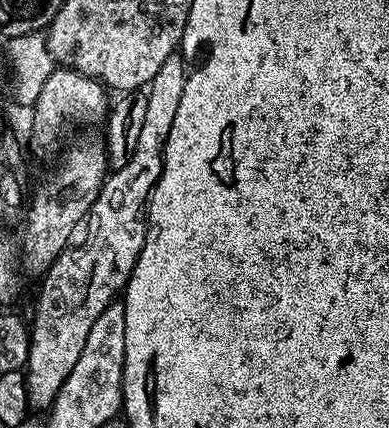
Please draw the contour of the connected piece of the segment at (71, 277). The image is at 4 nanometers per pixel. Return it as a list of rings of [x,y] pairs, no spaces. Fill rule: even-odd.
[[[177,54],[169,56],[167,62],[159,66],[155,78],[151,78],[145,92],[147,111],[143,117],[139,143],[135,145],[135,154],[131,154],[127,166],[112,169],[106,175],[105,182],[101,185],[99,194],[83,221],[85,237],[82,238],[81,244],[74,243],[64,248],[40,281],[41,293],[37,296],[37,309],[33,312],[33,320],[31,319],[29,357],[23,369],[30,409],[48,410],[53,407],[63,382],[67,382],[71,370],[75,370],[75,362],[79,362],[79,354],[83,354],[83,346],[87,346],[87,334],[90,333],[95,318],[99,318],[99,314],[103,314],[103,310],[107,310],[107,306],[114,303],[116,296],[113,295],[116,292],[118,295],[124,289],[129,282],[130,274],[135,270],[135,262],[145,245],[147,205],[163,171],[165,140],[171,134],[171,125],[175,122],[175,113],[178,112],[179,101],[183,98],[183,86],[190,74],[190,69],[185,68],[184,62],[179,57]]]

